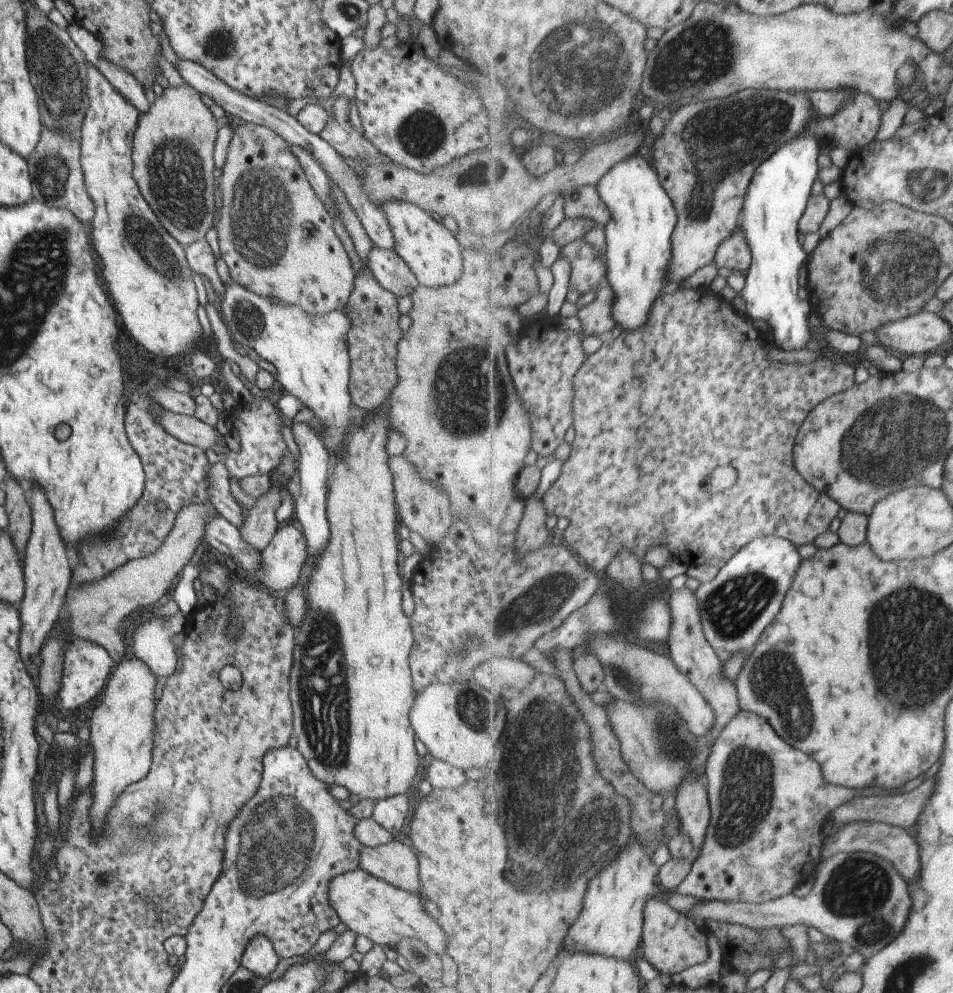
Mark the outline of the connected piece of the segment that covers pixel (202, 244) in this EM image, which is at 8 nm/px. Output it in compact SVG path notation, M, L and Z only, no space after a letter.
M204 239L192 242L183 249L188 267L192 272L206 276L209 279L213 292L217 297L216 301L219 303L220 298L223 296L224 288L216 271L216 264L213 255L211 255L211 249L209 249Z

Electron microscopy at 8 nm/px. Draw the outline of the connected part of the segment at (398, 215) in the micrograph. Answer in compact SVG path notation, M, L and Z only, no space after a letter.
M401 199L383 201L379 208L393 235L393 251L411 270L419 285L446 287L457 280L462 269L462 243L455 240L440 220L428 215L416 204Z

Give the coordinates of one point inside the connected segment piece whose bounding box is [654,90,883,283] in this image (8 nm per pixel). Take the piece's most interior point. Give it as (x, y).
(706, 165)

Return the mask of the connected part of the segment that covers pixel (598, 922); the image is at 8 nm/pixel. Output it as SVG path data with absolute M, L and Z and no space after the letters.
M639 835L630 838L630 845L590 880L586 905L577 922L568 930L561 949L599 953L625 960L640 952L647 901L659 897L663 890L657 882L660 866L653 862L651 855Z

